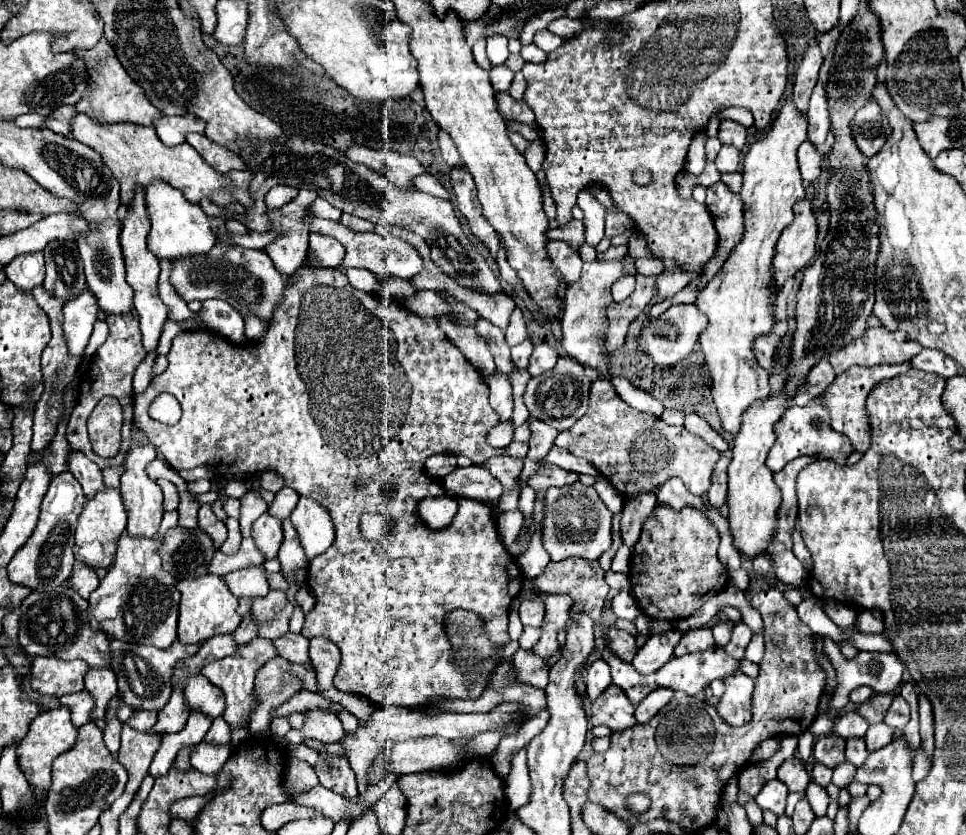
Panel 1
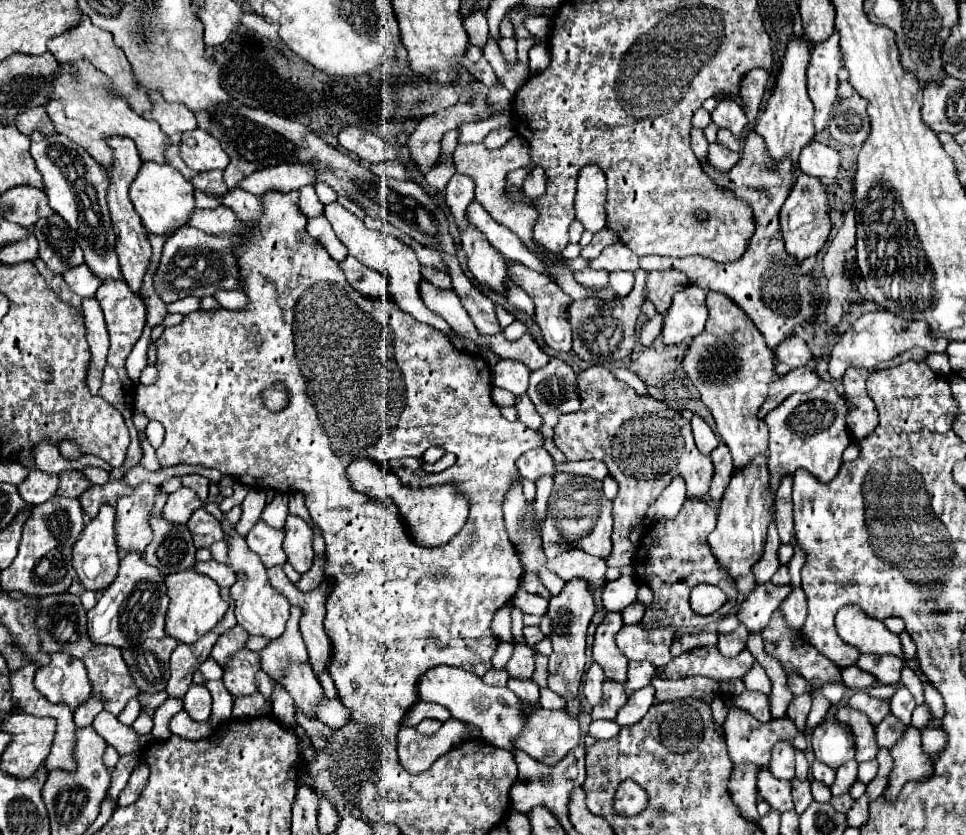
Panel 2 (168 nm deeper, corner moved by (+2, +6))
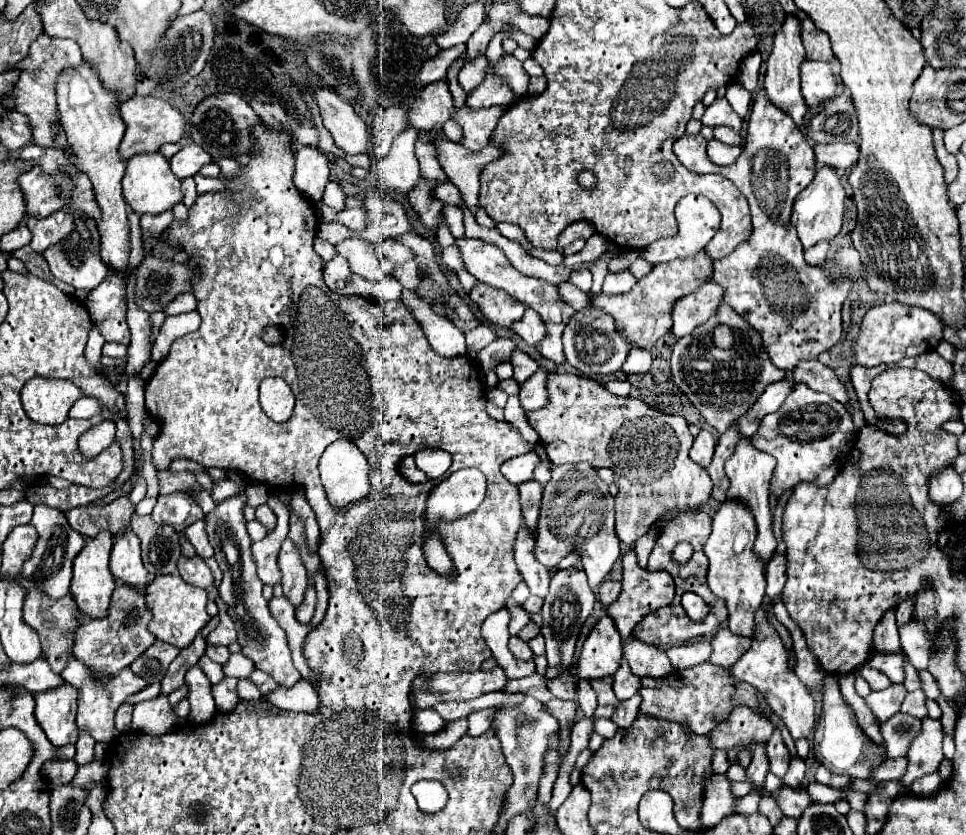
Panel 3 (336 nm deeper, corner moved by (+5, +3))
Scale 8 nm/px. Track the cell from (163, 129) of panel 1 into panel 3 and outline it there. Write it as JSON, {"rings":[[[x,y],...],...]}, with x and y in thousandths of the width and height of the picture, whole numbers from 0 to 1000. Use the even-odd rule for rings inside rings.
{"rings":[[[160,115],[134,117],[131,122],[125,125],[125,139],[131,149],[129,163],[123,175],[123,187],[127,187],[127,192],[136,189],[138,184],[144,184],[144,182],[160,182],[173,170],[185,170],[192,160],[192,144],[189,144],[187,134],[181,132],[171,120],[160,117]]]}

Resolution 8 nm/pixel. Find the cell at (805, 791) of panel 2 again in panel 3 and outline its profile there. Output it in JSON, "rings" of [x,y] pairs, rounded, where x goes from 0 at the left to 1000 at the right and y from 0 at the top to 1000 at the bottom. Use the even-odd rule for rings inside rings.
{"rings":[[[819,905],[817,922],[815,922],[815,927],[808,934],[811,934],[813,941],[827,944],[829,941],[829,934],[831,934],[831,927],[833,927],[833,910],[827,908],[827,905]]]}

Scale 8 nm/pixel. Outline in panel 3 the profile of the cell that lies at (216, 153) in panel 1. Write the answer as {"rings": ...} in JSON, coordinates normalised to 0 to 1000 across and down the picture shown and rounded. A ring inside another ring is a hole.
{"rings":[[[194,170],[179,189],[177,189],[177,201],[179,201],[179,208],[189,216],[189,213],[196,213],[200,211],[202,206],[206,206],[212,196],[218,194],[218,187],[204,172],[200,170]]]}

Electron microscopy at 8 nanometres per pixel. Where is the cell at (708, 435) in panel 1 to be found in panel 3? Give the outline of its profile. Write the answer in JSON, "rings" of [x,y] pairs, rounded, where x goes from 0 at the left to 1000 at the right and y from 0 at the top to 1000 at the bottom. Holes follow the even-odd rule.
{"rings":[[[726,515],[724,522],[722,522],[719,529],[717,529],[717,537],[715,537],[713,546],[715,546],[715,551],[722,553],[724,558],[732,560],[732,558],[736,556],[738,539],[740,539],[740,525],[736,522],[734,515]]]}

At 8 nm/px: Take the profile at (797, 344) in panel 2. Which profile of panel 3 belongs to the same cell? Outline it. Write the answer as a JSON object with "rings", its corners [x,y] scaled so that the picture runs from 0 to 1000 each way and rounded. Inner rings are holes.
{"rings":[[[840,431],[840,434],[833,434],[831,438],[825,438],[821,443],[821,455],[831,457],[846,469],[854,469],[871,484],[879,484],[879,474],[871,455],[864,450],[860,441],[852,438],[848,431]]]}

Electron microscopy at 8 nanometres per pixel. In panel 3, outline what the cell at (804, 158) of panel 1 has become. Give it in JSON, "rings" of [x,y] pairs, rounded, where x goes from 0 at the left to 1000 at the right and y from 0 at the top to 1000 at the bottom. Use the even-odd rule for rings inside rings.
{"rings":[[[844,172],[844,189],[846,199],[862,199],[873,208],[887,196],[889,172]]]}

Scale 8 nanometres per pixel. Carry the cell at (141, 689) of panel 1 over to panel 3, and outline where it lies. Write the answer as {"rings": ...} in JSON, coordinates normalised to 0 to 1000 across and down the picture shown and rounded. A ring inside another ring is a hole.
{"rings":[[[160,766],[156,776],[152,776],[138,795],[136,795],[136,802],[140,807],[144,807],[146,812],[150,812],[152,817],[167,817],[171,805],[173,805],[173,798],[179,793],[179,788],[185,783],[185,776],[173,771],[173,769],[167,769],[167,766]]]}

